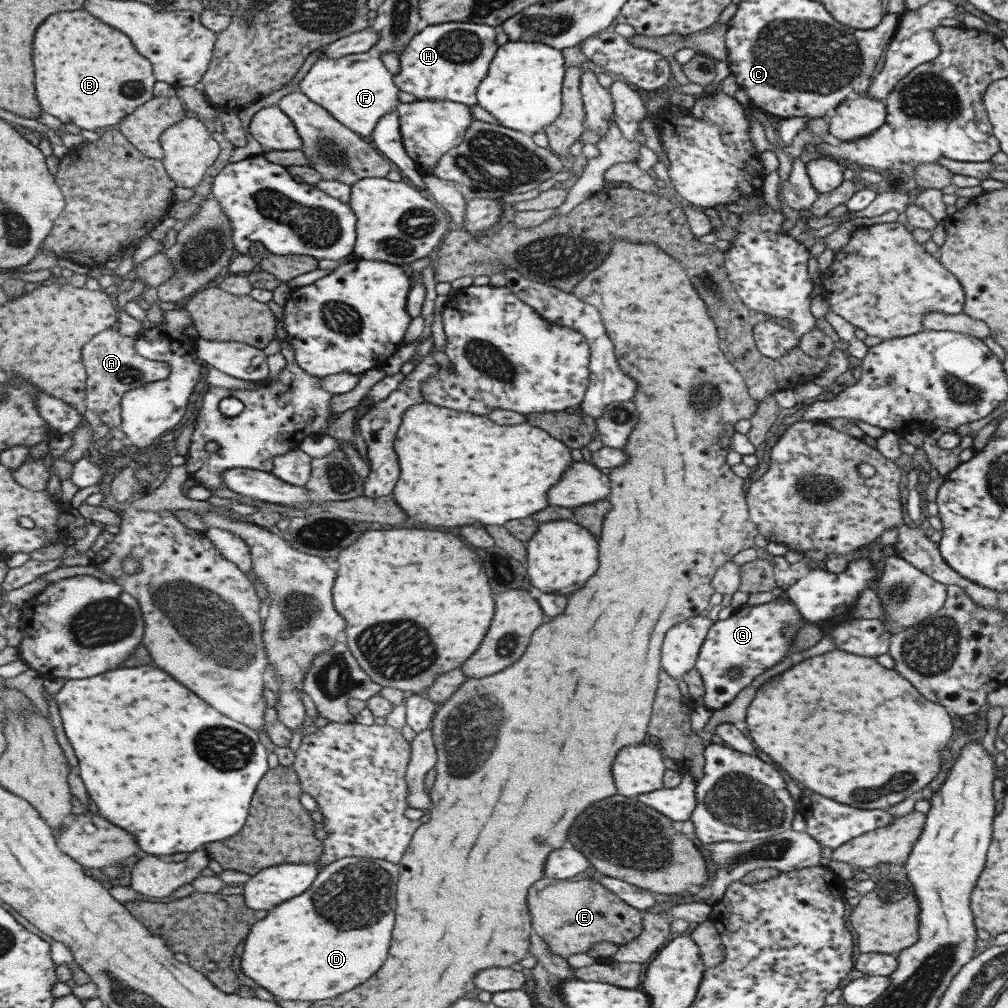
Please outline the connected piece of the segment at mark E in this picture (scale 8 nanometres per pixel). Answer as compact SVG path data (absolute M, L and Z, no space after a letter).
M581 876L555 879L541 878L527 890L532 933L539 936L552 955L566 960L570 954L585 953L591 944L600 942L624 945L635 939L642 930L642 915L636 908L617 898L600 882Z

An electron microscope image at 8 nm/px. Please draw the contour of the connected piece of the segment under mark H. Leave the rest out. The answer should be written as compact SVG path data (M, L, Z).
M445 21L439 24L422 24L420 31L405 44L400 54L399 72L392 75L393 84L416 100L450 100L467 106L476 104L477 85L486 75L489 63L496 48L493 27L486 24L473 24L473 21Z

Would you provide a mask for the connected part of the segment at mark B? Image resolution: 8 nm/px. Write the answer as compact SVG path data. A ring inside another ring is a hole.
M61 12L41 24L35 40L35 68L37 68L37 98L45 112L59 116L67 124L77 124L80 129L97 130L103 126L118 126L151 99L151 86L156 77L151 74L149 61L135 50L131 38L121 30L111 28L93 14Z

